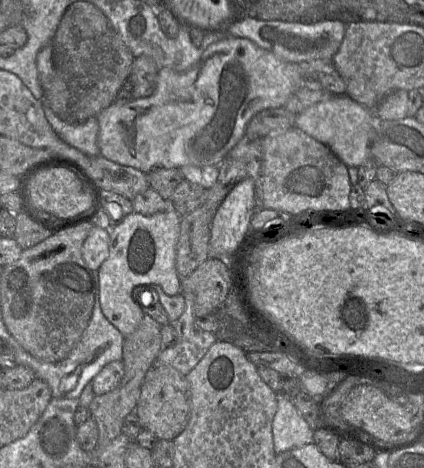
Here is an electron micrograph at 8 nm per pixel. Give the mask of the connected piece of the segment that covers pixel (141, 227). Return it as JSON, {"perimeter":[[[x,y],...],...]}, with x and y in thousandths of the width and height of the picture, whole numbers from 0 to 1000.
{"perimeter":[[[410,444],[361,459],[314,453],[257,489],[257,545],[231,577],[233,635],[245,675],[292,720],[314,714],[340,677],[314,639],[318,613],[375,609],[401,632],[427,626],[427,592],[415,575],[425,470]]]}

